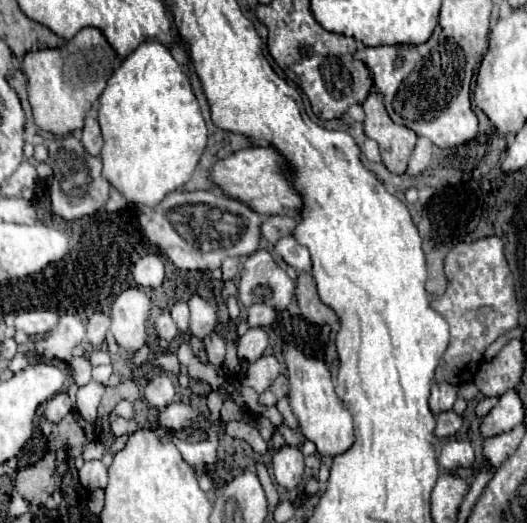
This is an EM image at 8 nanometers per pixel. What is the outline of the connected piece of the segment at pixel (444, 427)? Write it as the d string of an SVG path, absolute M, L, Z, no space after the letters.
M453 410L437 414L437 426L435 426L435 436L437 438L453 436L459 428L461 428L461 416L455 414Z

